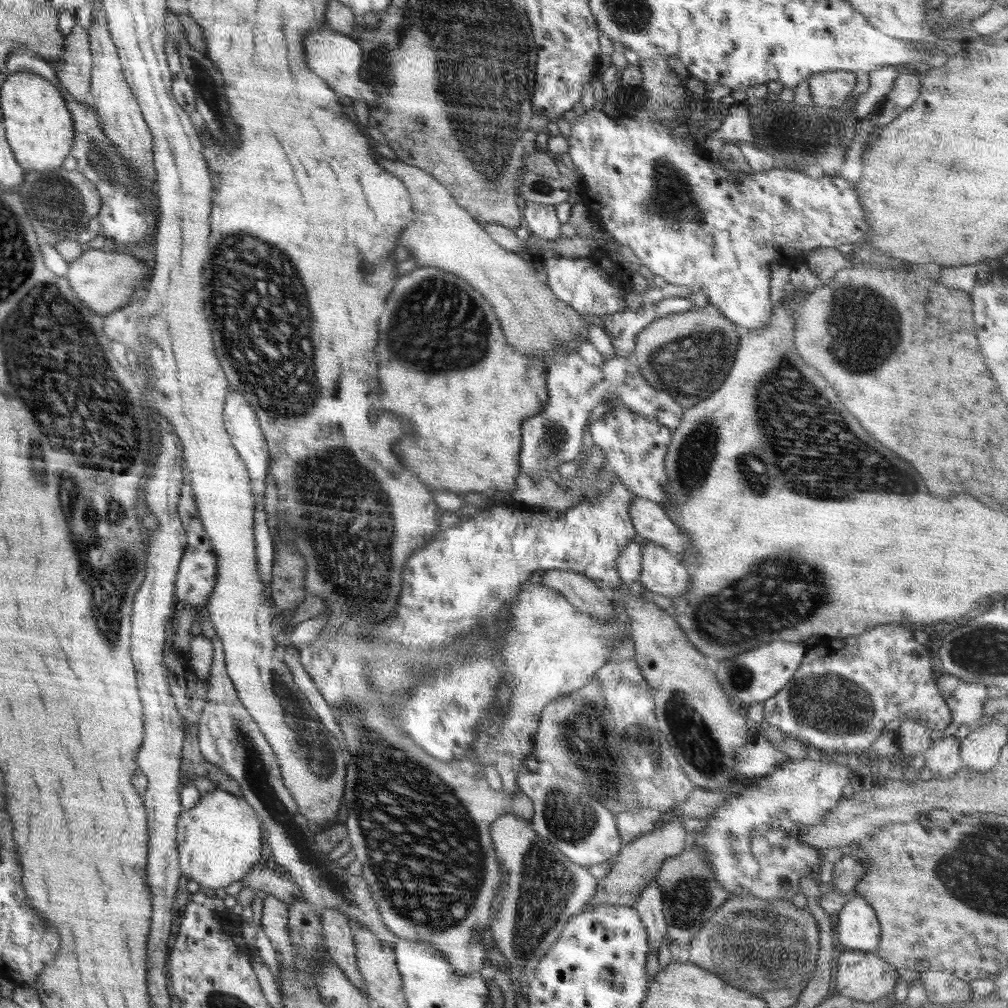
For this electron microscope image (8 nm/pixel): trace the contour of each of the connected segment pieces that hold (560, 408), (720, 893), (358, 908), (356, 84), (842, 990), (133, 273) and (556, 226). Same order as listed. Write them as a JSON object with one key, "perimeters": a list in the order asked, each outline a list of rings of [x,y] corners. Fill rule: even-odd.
{"perimeters":[[[[556,349],[547,370],[546,387],[548,387],[548,402],[544,404],[544,410],[536,412],[534,416],[530,416],[526,422],[522,423],[522,446],[520,446],[519,460],[520,470],[523,474],[532,476],[533,473],[538,473],[542,480],[551,479],[553,473],[557,473],[558,466],[563,462],[570,462],[578,458],[587,424],[595,416],[595,413],[603,408],[603,403],[606,400],[615,403],[615,398],[621,398],[618,403],[620,406],[626,406],[632,412],[638,412],[648,420],[656,420],[658,424],[662,424],[672,431],[680,424],[683,417],[684,409],[676,404],[676,401],[668,393],[652,388],[644,379],[632,357],[615,357],[602,365],[587,367],[585,361],[577,353],[571,352],[570,349]]],[[[687,846],[680,854],[667,858],[660,866],[660,872],[657,876],[658,888],[664,893],[663,915],[667,924],[667,930],[670,941],[676,942],[680,948],[690,950],[690,942],[694,940],[696,933],[702,928],[702,925],[724,904],[730,897],[730,891],[724,890],[722,885],[714,879],[714,871],[708,861],[703,860],[702,851],[695,846]]],[[[217,635],[209,638],[213,644],[213,661],[208,676],[208,698],[204,705],[198,723],[198,743],[202,756],[216,764],[225,774],[232,776],[236,780],[244,800],[256,811],[256,814],[263,822],[263,828],[268,830],[268,843],[272,849],[274,860],[285,870],[285,875],[293,880],[302,889],[305,901],[311,901],[323,909],[339,909],[342,915],[346,915],[349,920],[358,921],[362,927],[370,929],[372,935],[376,935],[382,941],[397,940],[396,934],[388,930],[388,926],[382,922],[376,902],[370,894],[370,886],[362,876],[355,876],[348,872],[347,868],[340,868],[337,862],[330,860],[328,854],[323,854],[315,844],[315,829],[313,825],[298,812],[295,800],[290,791],[286,788],[277,764],[277,758],[270,744],[266,741],[263,733],[252,716],[246,711],[244,705],[239,700],[237,690],[227,673],[225,666],[225,652],[222,641]]],[[[326,26],[310,32],[304,36],[304,51],[306,51],[306,65],[309,69],[316,72],[320,78],[324,78],[340,96],[346,95],[352,99],[363,100],[367,105],[378,104],[380,97],[374,91],[372,85],[366,83],[360,77],[360,68],[362,68],[362,47],[349,35],[342,34]]],[[[850,950],[836,958],[832,993],[862,1002],[875,1002],[887,994],[894,994],[899,981],[898,968],[888,964],[876,952]]],[[[90,249],[69,264],[68,272],[64,275],[68,285],[75,292],[76,299],[92,308],[92,312],[100,316],[110,314],[119,308],[126,307],[133,301],[139,284],[148,279],[148,266],[136,257],[114,253],[110,250]]],[[[526,202],[522,206],[523,223],[539,240],[554,241],[561,236],[560,220],[556,217],[554,206]]]]}

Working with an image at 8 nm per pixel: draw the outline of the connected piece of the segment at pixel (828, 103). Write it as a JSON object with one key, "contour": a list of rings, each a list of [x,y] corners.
{"contour":[[[826,71],[810,75],[808,82],[812,104],[840,109],[844,102],[849,102],[856,75],[850,71]]]}

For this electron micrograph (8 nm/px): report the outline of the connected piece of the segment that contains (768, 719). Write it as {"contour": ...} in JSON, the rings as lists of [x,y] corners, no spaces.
{"contour":[[[886,623],[878,625],[864,633],[862,635],[856,635],[853,637],[846,637],[841,639],[840,637],[833,637],[829,639],[822,640],[817,643],[812,648],[809,648],[807,653],[804,655],[804,660],[802,664],[798,667],[796,674],[792,676],[790,682],[779,690],[772,698],[764,702],[764,722],[771,724],[772,727],[780,728],[781,732],[785,734],[790,734],[790,737],[794,737],[794,734],[800,738],[800,743],[810,746],[814,744],[814,738],[810,742],[810,738],[806,738],[804,734],[810,736],[810,730],[814,732],[824,732],[828,734],[828,750],[840,750],[840,754],[844,757],[848,754],[854,754],[854,750],[866,750],[866,748],[871,747],[871,745],[880,737],[883,733],[883,729],[890,722],[901,719],[901,723],[906,721],[918,721],[932,730],[944,731],[951,722],[951,711],[948,709],[946,702],[943,700],[943,696],[938,692],[938,685],[934,679],[933,667],[930,665],[930,650],[926,648],[926,645],[916,641],[913,635],[913,628],[906,628],[906,625],[896,623]]]}

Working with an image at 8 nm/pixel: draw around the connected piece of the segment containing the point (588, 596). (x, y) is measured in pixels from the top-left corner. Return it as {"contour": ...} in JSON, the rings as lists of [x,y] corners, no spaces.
{"contour":[[[566,570],[545,571],[540,584],[561,592],[572,606],[592,618],[602,622],[614,620],[614,605],[609,593],[584,574]]]}

